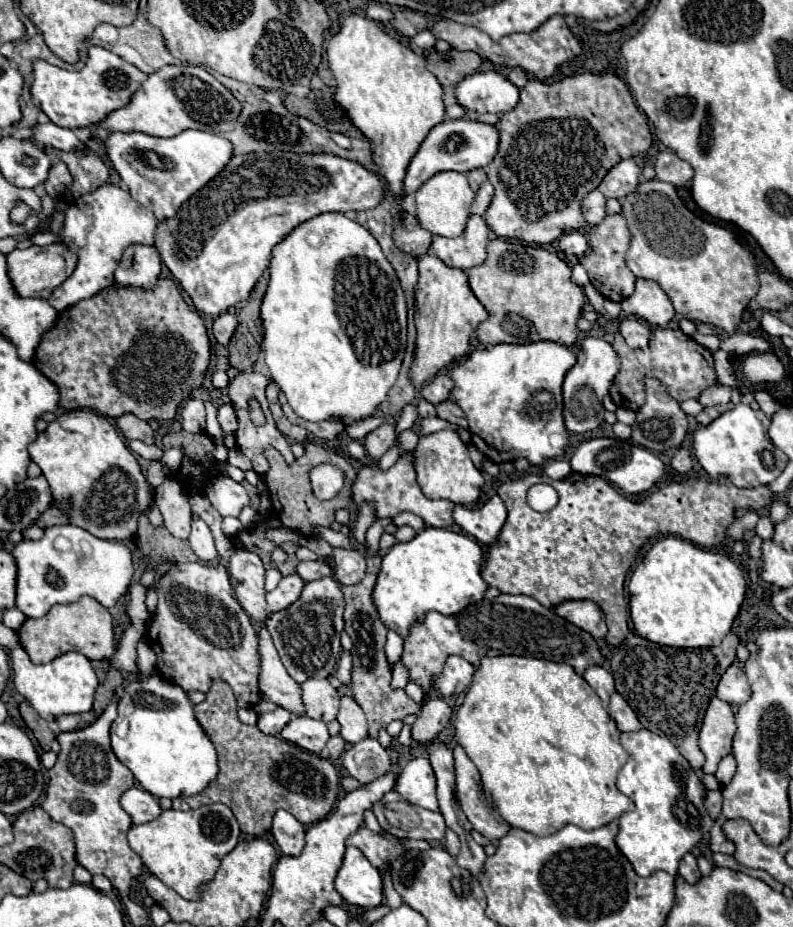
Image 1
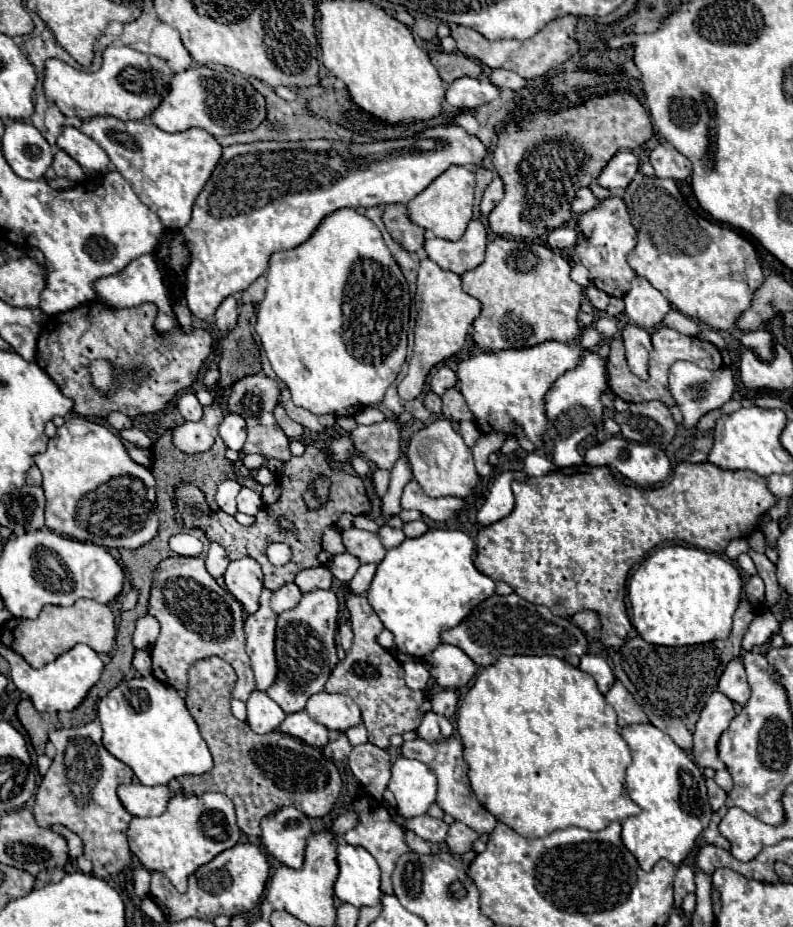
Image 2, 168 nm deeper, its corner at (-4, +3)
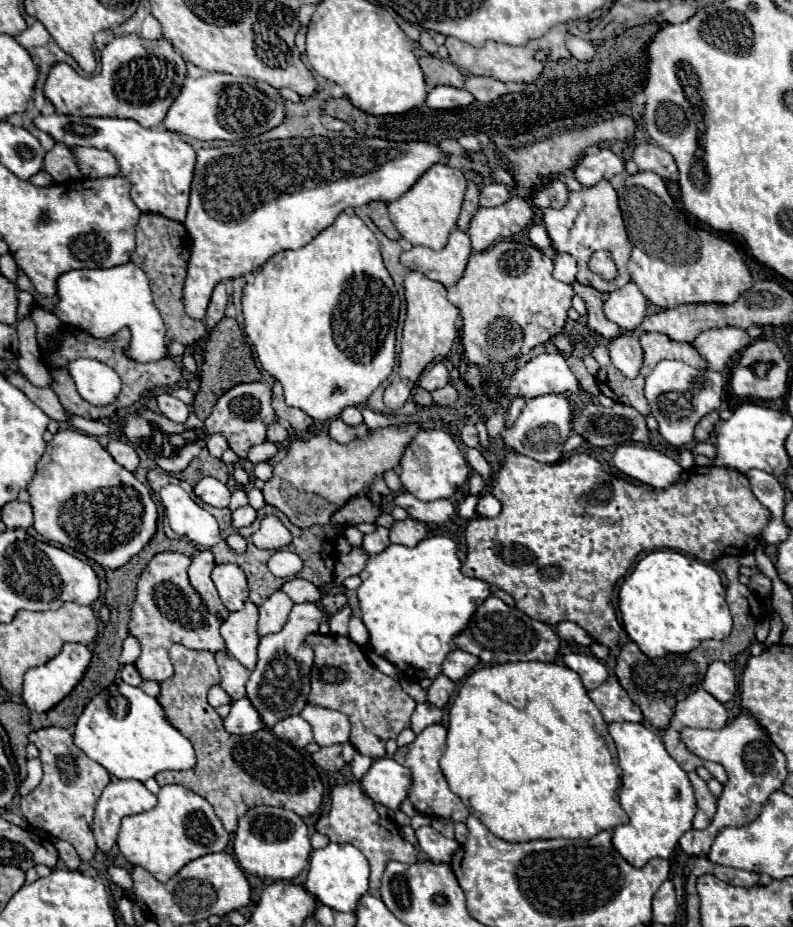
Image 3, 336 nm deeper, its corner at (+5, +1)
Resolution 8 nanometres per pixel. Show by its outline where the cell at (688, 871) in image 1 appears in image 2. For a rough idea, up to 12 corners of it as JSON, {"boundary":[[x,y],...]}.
{"boundary":[[679,865],[675,877],[675,903],[695,891],[695,873],[689,865]]}

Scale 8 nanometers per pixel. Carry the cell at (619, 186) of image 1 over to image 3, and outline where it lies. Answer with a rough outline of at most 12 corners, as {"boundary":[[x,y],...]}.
{"boundary":[[610,149],[586,151],[572,167],[584,187],[612,179],[624,161]]}

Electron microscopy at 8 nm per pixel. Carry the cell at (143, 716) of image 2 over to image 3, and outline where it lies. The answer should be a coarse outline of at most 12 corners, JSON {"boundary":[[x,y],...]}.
{"boundary":[[112,683],[74,745],[142,783],[196,765],[192,743],[140,687]]}

